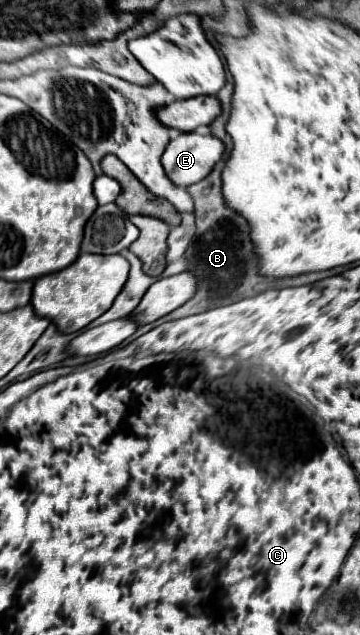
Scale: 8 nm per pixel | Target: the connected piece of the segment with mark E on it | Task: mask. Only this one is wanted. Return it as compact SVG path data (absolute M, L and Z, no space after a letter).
M183 132L167 144L161 164L175 186L187 188L211 172L223 148L223 142L209 132Z

